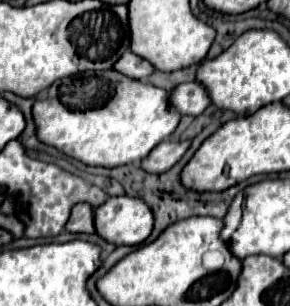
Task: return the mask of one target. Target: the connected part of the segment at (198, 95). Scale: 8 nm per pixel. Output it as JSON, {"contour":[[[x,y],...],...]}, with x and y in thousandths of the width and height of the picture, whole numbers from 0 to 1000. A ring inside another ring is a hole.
{"contour":[[[641,268],[593,294],[593,340],[621,373],[690,379],[731,340],[731,327],[690,268]]]}

